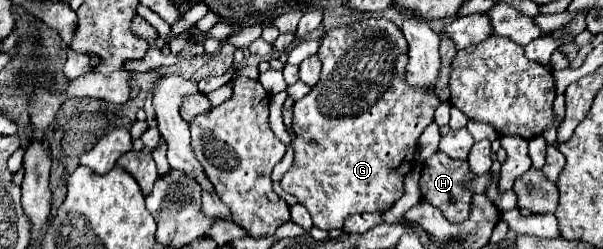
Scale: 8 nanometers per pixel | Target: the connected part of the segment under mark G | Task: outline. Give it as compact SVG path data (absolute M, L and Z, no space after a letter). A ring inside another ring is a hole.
M368 18L350 26L340 26L322 36L318 58L322 62L320 84L310 90L292 110L292 130L296 134L294 164L282 178L284 192L304 204L322 230L342 228L344 220L362 212L386 212L404 192L404 176L414 164L416 144L428 124L434 122L434 112L440 100L434 90L412 88L406 82L408 44L400 28L386 18ZM316 140L318 146L310 146Z

